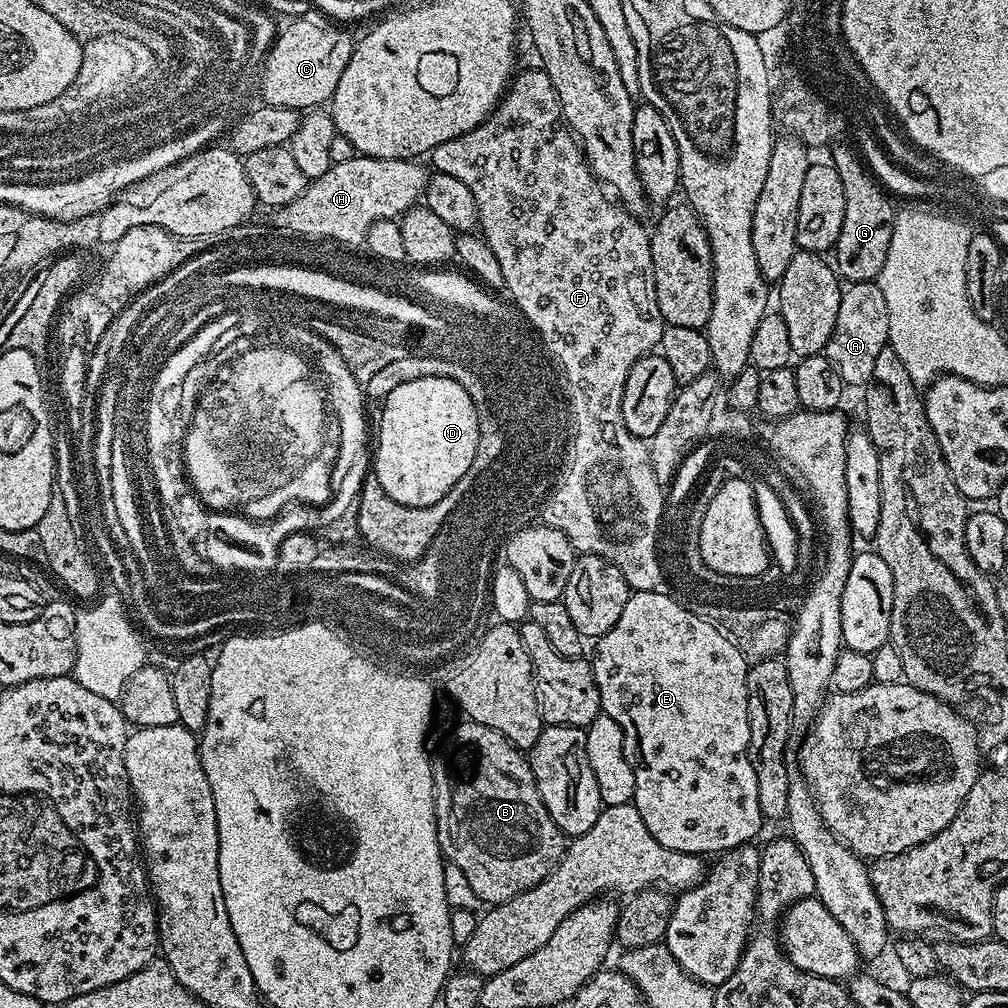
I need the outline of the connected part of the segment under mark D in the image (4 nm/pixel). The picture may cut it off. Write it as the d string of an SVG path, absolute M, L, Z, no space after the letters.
M450 377L402 382L383 402L380 441L374 444L374 474L394 502L415 508L430 506L442 499L474 462L479 432L475 402Z

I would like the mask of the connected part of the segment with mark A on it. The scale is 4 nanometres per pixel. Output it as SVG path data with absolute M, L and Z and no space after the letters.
M879 283L848 284L841 294L838 318L822 355L838 370L844 385L867 385L874 374L878 353L888 347L889 330L890 314L886 314L886 298L882 298Z

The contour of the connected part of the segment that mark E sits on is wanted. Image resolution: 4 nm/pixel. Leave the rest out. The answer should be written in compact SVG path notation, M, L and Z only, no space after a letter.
M664 590L655 592L632 592L623 608L618 622L606 630L604 636L595 641L596 653L590 656L590 663L594 670L594 682L598 682L598 694L603 715L614 718L618 726L622 726L624 735L624 749L626 758L634 770L634 794L632 799L642 814L642 822L646 822L646 830L662 842L670 850L678 850L686 854L694 854L701 858L707 857L707 852L723 854L743 844L755 841L760 832L762 817L758 806L758 778L754 775L754 766L748 756L750 746L750 722L748 721L748 681L749 661L738 650L720 629L715 628L700 616L696 616L687 606L675 596L667 596Z

